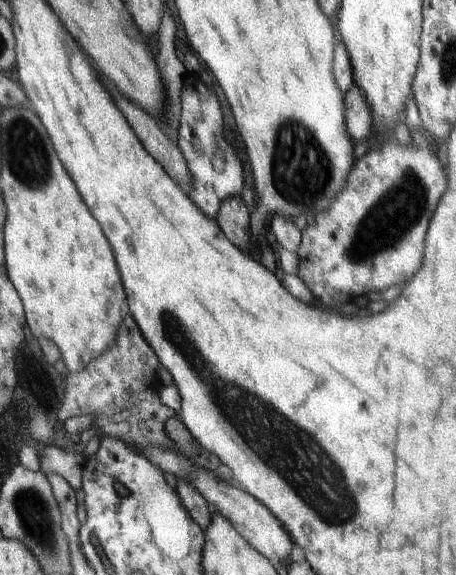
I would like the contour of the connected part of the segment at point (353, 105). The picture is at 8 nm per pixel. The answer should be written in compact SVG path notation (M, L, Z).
M355 84L344 96L344 112L346 133L357 146L361 146L361 142L371 136L372 120L370 109Z

